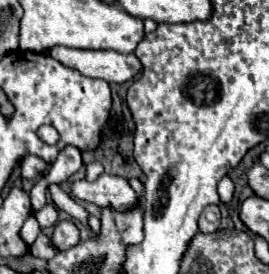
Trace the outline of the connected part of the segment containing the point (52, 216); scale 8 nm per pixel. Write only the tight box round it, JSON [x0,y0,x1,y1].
[34,205,58,227]

